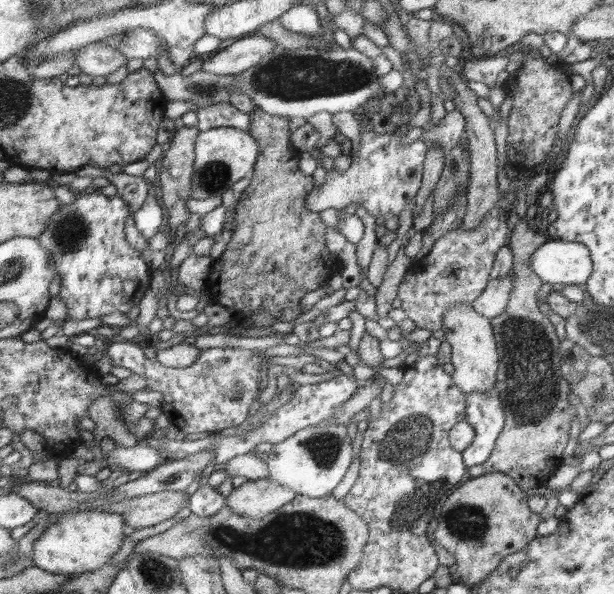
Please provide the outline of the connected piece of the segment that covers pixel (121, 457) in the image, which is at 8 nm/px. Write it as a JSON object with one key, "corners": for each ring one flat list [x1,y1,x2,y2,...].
{"corners":[[133,442,133,447,119,447,107,455,109,465,118,465,127,471,150,472,161,463,161,455,152,442]]}

